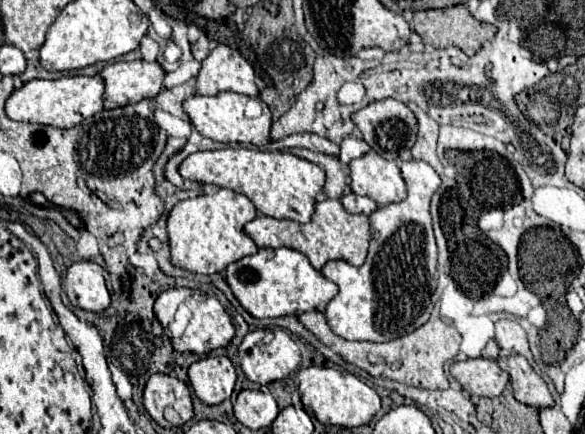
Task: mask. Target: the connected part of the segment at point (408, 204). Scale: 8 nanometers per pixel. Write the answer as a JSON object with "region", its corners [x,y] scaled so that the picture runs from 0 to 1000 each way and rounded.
{"region":[[[697,366],[684,380],[687,408],[697,426],[697,454],[684,468],[670,468],[663,477],[646,477],[632,495],[632,578],[619,615],[605,615],[591,601],[568,601],[550,615],[550,634],[578,657],[578,680],[561,698],[554,726],[561,749],[574,772],[598,786],[670,786],[687,772],[697,772],[721,753],[738,721],[738,671],[742,671],[742,634],[749,606],[749,569],[738,537],[738,500],[735,500],[735,459],[745,435],[756,426],[752,403],[738,389],[735,376],[718,366]]]}

